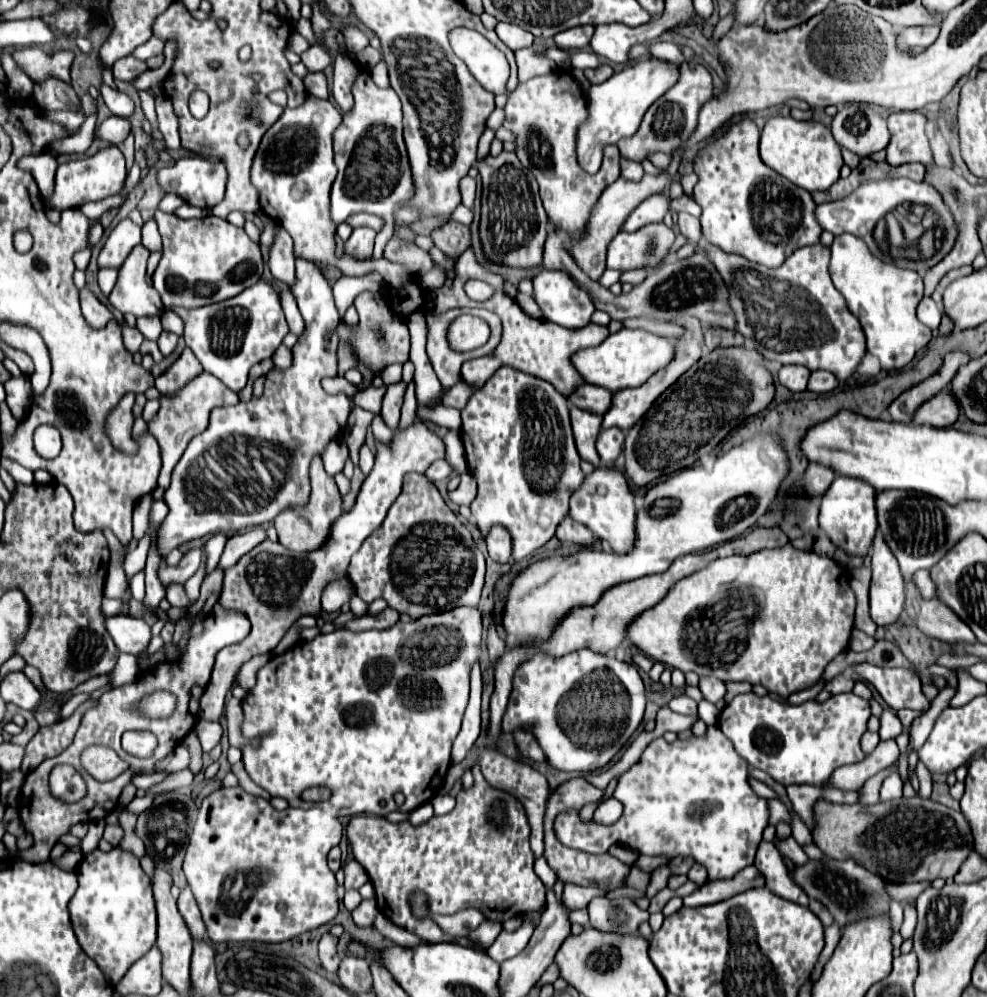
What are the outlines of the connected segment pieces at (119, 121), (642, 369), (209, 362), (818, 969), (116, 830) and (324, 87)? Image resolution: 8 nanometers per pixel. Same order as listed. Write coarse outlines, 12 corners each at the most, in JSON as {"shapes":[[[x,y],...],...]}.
{"shapes":[[[109,118],[97,126],[97,138],[119,144],[131,132],[127,118]],[[621,328],[571,364],[609,392],[641,386],[675,344]],[[259,282],[195,310],[171,308],[203,370],[231,390],[271,358],[287,320]],[[837,924],[825,930],[825,948],[815,964],[813,980],[823,972],[825,962],[831,958],[841,932]],[[107,824],[103,838],[117,846],[123,838],[121,826]],[[325,72],[307,74],[303,78],[307,92],[317,98],[329,96]]]}

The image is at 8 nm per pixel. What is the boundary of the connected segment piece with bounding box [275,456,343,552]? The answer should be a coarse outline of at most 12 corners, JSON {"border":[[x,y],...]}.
{"border":[[321,456],[309,466],[311,498],[277,514],[279,542],[295,552],[323,546],[341,516],[339,488]]}

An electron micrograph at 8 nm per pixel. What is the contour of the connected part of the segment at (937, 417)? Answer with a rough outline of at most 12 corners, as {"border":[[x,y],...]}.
{"border":[[943,390],[915,412],[915,424],[951,426],[959,404]]}

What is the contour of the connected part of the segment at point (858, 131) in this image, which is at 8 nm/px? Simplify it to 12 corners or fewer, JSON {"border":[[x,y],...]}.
{"border":[[865,104],[843,106],[831,132],[859,156],[883,150],[885,120]]}

